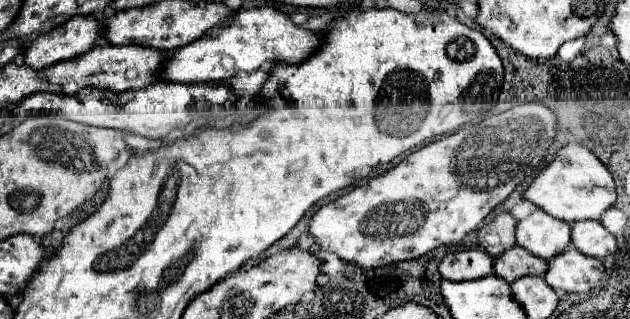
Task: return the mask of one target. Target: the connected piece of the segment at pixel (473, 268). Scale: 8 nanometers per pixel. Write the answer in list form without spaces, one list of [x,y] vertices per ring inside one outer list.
[[[459,250],[449,252],[439,262],[439,274],[445,280],[463,282],[485,278],[493,272],[493,260],[483,250]]]

